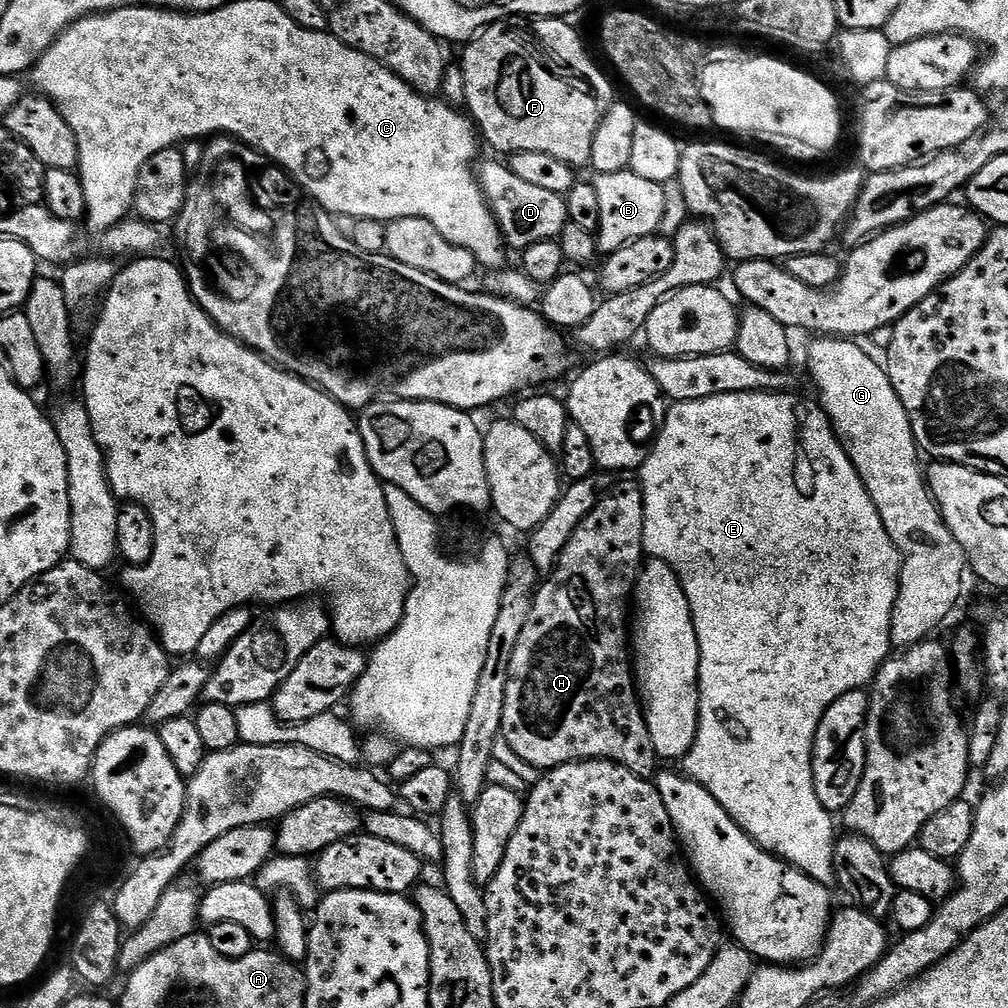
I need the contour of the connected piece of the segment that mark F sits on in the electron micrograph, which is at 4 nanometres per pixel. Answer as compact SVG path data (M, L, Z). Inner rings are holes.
M514 16L506 20L497 20L495 24L488 25L467 45L464 52L462 67L465 76L466 90L466 112L474 121L483 143L488 144L496 152L511 154L522 150L538 150L538 154L551 154L553 158L558 158L558 162L566 162L570 167L580 170L582 166L591 165L592 151L594 150L594 136L606 110L614 103L612 96L612 84L604 77L604 72L592 61L590 53L584 49L584 40L568 25L569 21L564 18L529 18L527 16Z

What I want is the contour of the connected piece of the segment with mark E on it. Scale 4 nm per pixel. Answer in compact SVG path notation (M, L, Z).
M739 392L738 394L718 394L701 400L678 400L669 407L664 423L660 425L660 431L654 437L648 456L644 459L639 469L638 483L644 489L644 551L653 560L661 560L670 565L676 571L676 577L680 579L680 585L684 588L686 598L690 602L690 610L694 618L694 630L698 634L698 646L700 647L700 717L698 718L698 734L694 738L694 746L684 755L682 761L683 775L689 780L698 782L710 794L714 794L716 801L738 822L738 826L760 848L780 857L785 864L791 864L793 868L800 869L810 878L814 878L819 884L831 885L836 878L834 862L834 846L838 839L838 831L832 825L833 813L827 812L818 802L818 794L814 790L814 778L812 777L812 747L816 741L816 731L830 706L842 698L847 692L859 692L865 686L871 685L877 672L880 671L885 660L893 651L892 639L890 638L890 626L894 618L894 602L898 602L898 590L900 589L900 551L894 546L890 534L886 534L886 526L846 450L840 445L836 432L832 429L832 422L828 419L823 408L815 399L803 400L800 396L792 396L788 392Z

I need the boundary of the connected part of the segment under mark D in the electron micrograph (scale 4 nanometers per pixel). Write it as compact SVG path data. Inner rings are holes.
M488 160L478 168L480 189L488 200L488 207L496 216L496 225L504 235L505 245L509 249L523 250L534 246L534 242L555 240L569 224L567 199L554 190L545 190L518 178L508 168L507 163Z

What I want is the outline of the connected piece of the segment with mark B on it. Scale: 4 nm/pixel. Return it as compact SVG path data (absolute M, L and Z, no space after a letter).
M631 170L601 172L594 183L598 190L598 211L602 213L600 231L596 233L596 247L601 253L616 252L630 242L659 233L662 216L666 214L662 184L650 182L650 178L638 178Z

